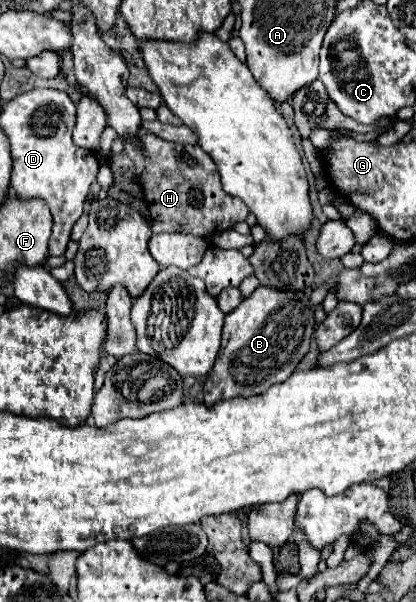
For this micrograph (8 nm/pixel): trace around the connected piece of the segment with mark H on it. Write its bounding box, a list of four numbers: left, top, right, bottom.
[108,128,250,236]

